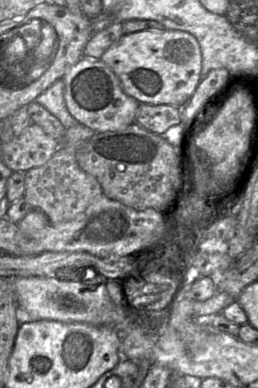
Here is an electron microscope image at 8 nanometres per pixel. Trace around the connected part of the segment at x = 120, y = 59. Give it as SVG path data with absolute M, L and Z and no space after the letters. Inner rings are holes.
M151 30L124 34L101 56L117 76L125 94L140 104L183 106L201 81L202 55L198 41L180 30Z

